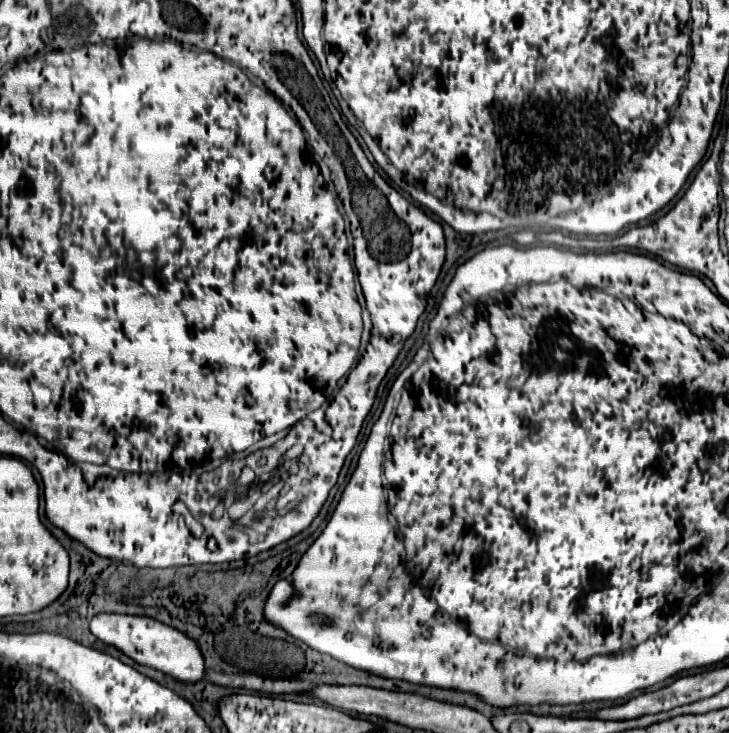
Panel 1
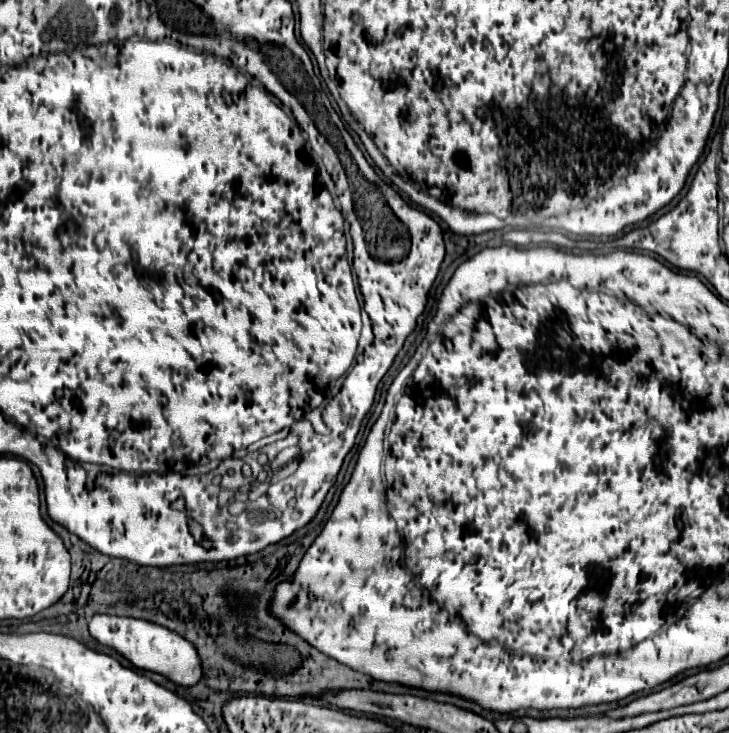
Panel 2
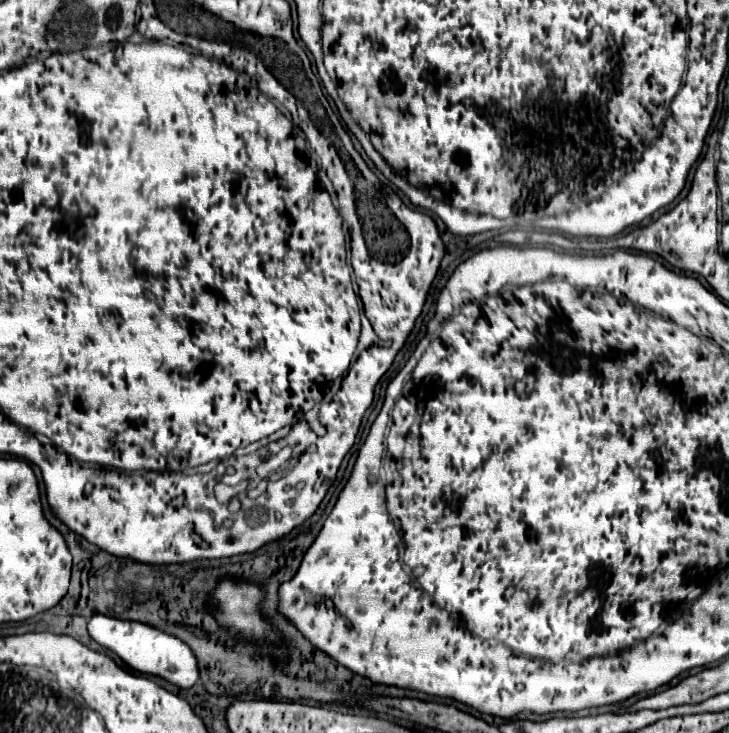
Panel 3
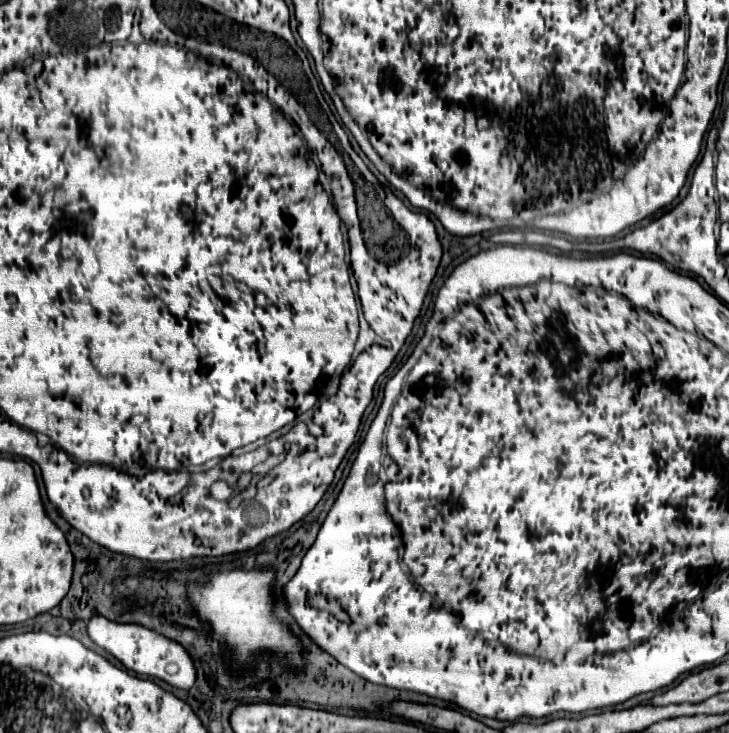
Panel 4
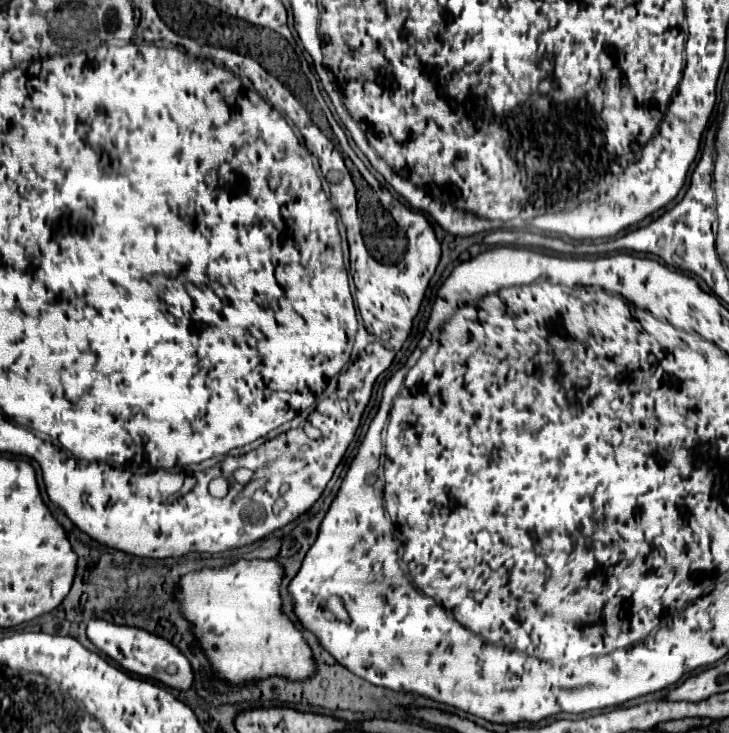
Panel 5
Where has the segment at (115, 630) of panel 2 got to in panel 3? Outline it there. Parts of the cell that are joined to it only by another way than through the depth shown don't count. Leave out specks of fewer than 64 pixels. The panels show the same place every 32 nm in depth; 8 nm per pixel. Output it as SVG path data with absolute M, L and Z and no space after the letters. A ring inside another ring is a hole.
M96 614L88 622L88 634L102 648L114 652L120 660L124 660L124 664L130 666L134 672L160 676L178 688L192 688L194 682L198 680L198 664L196 664L192 650L182 640L178 640L158 628L152 628L142 622L116 620L116 618Z

